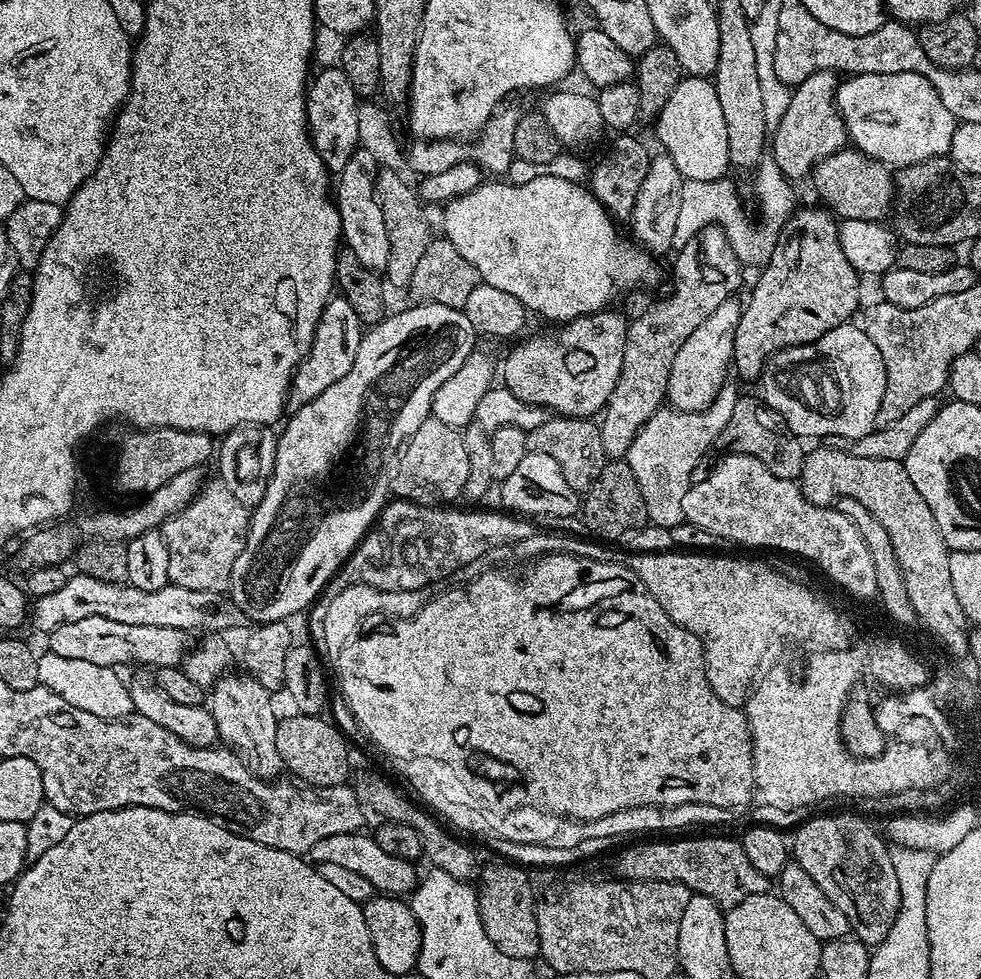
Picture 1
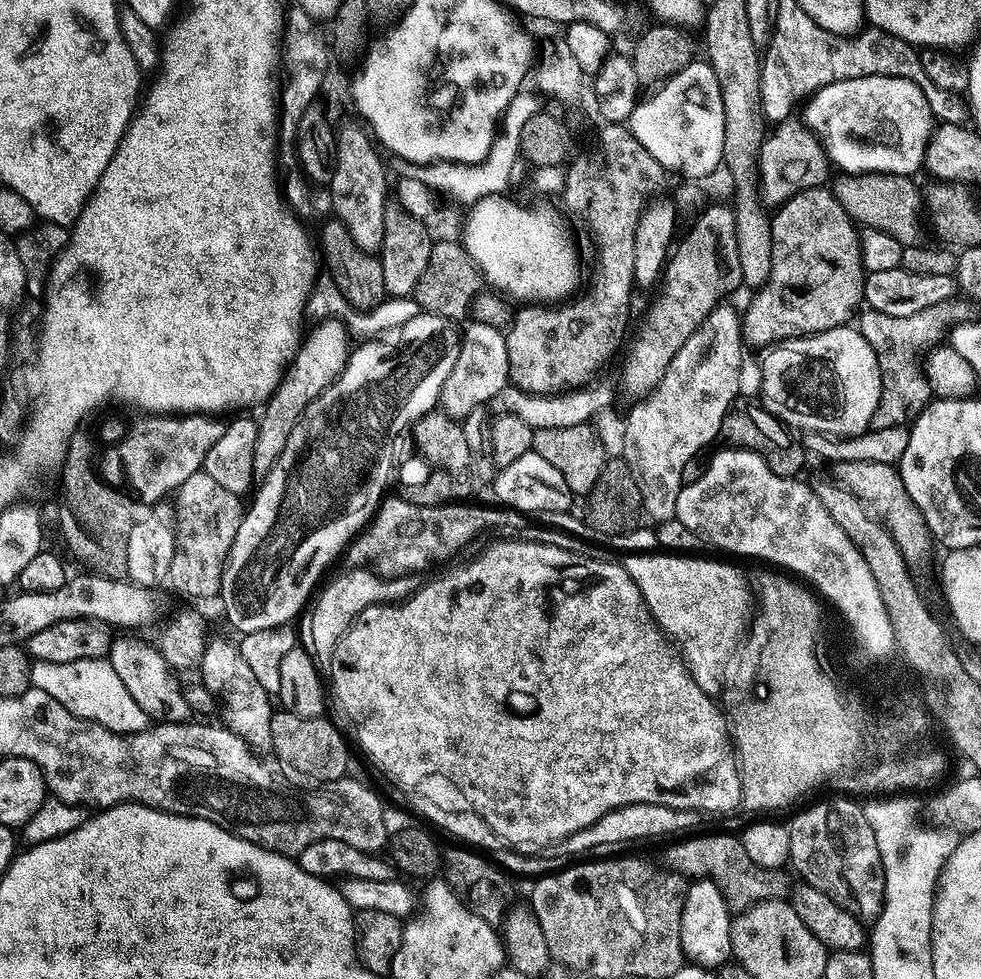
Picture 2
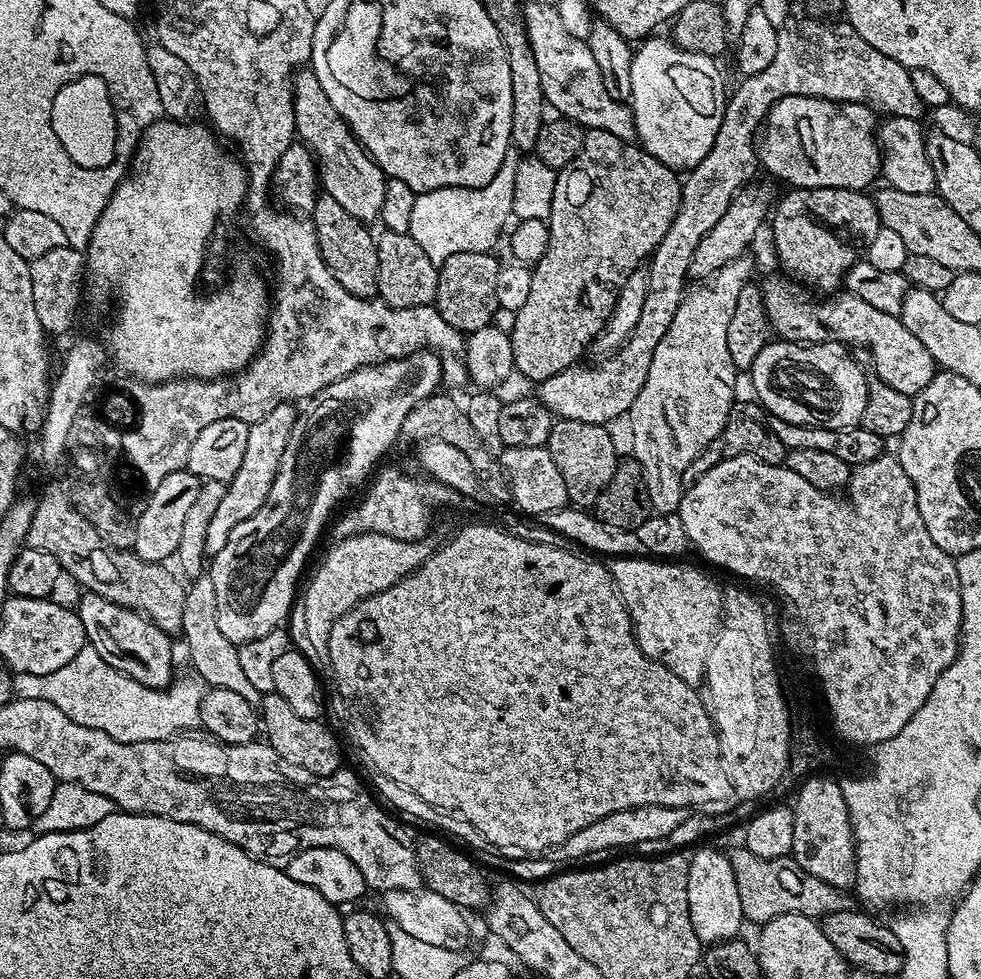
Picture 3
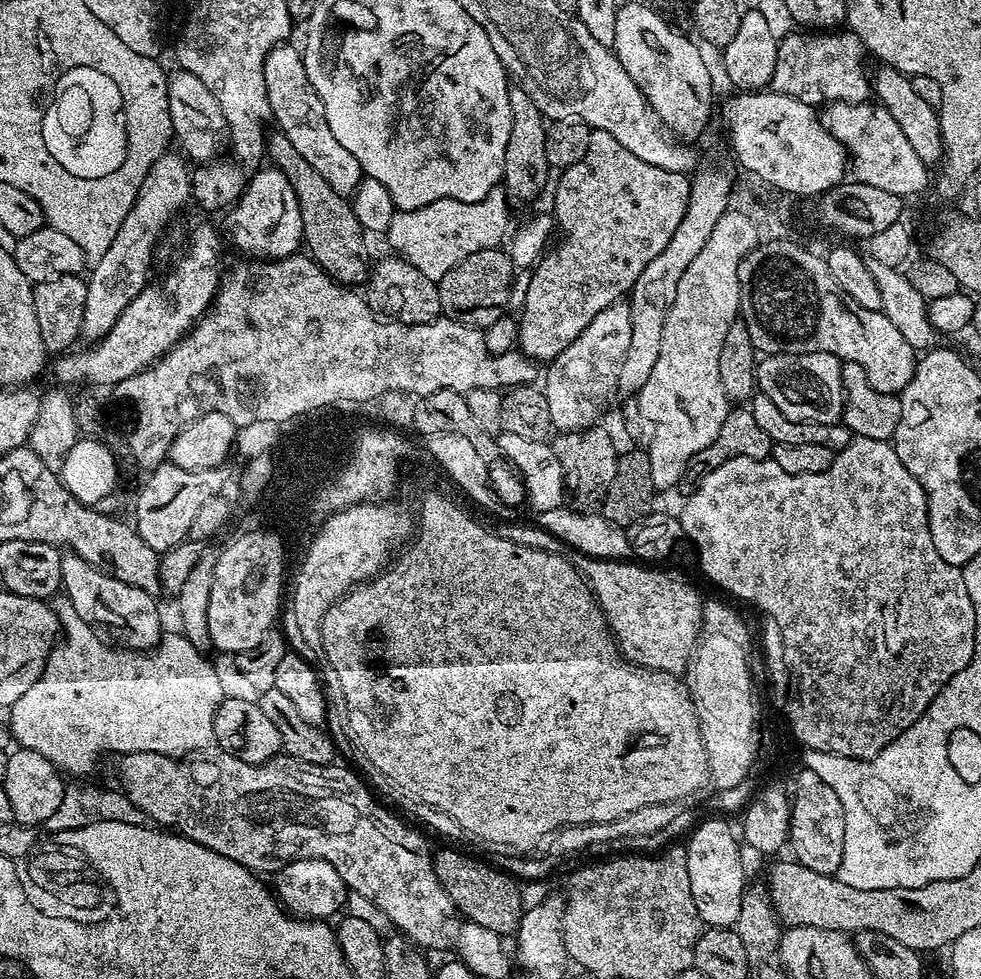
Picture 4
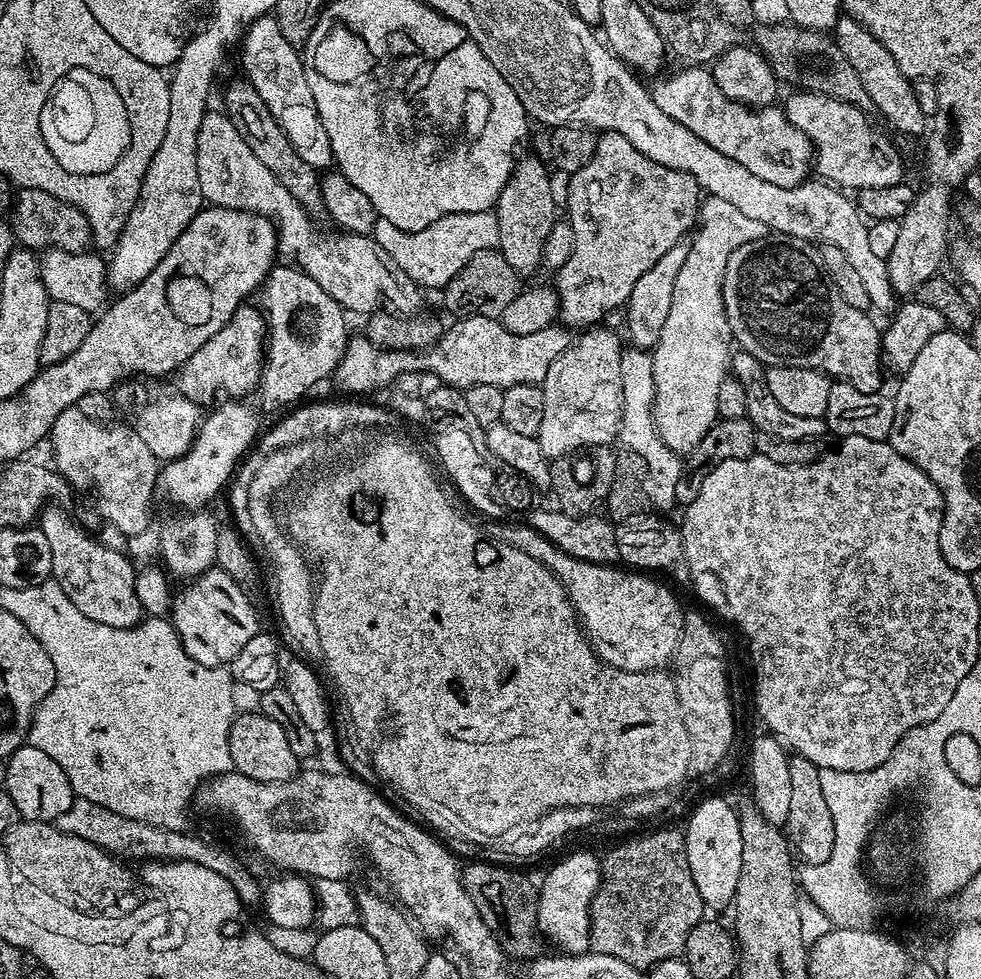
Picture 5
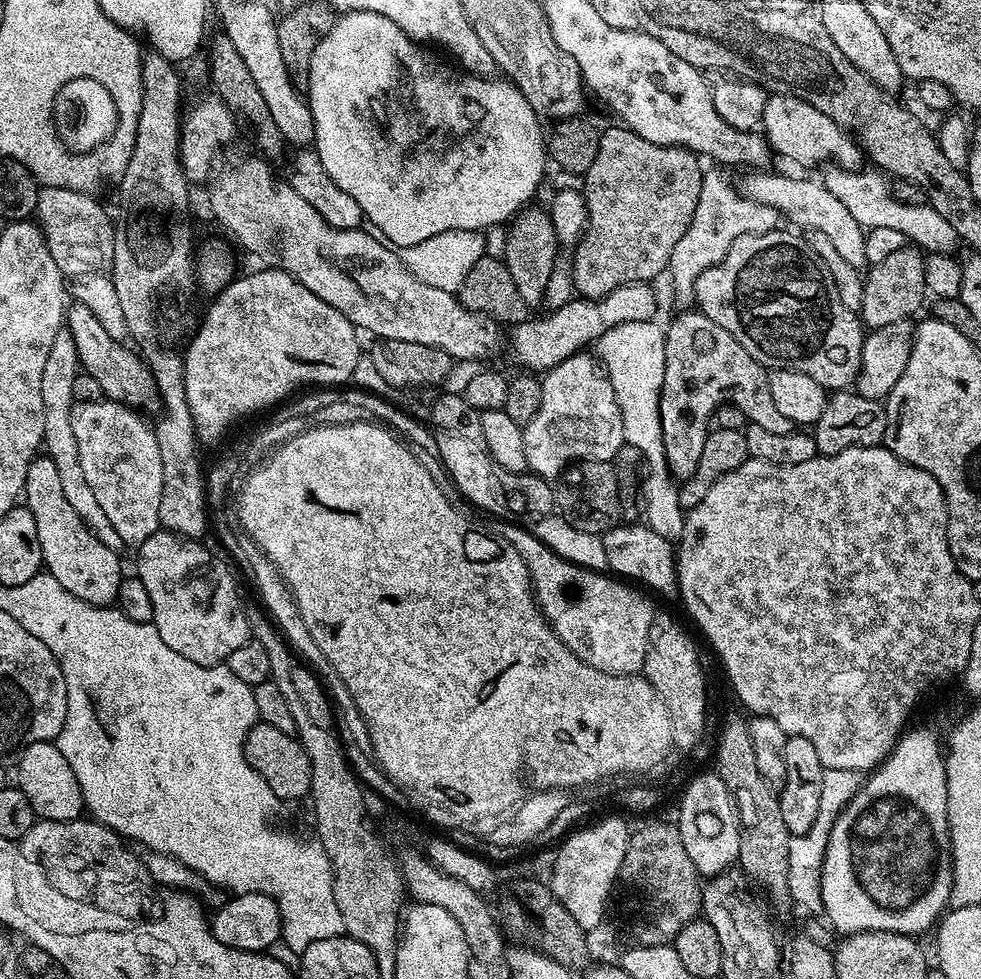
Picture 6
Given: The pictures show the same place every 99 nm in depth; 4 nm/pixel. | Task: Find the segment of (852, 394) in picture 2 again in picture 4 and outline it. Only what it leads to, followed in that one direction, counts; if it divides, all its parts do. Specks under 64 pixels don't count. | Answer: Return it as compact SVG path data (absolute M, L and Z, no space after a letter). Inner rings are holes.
M774 354L756 365L756 385L786 414L786 418L807 424L835 424L844 414L844 386L841 360L834 354Z

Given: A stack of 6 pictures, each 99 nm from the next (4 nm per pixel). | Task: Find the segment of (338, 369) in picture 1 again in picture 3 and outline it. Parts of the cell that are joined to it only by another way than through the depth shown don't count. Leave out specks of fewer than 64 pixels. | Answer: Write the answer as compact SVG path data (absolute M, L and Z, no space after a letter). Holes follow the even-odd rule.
M295 403L279 404L258 422L251 424L246 438L246 454L242 454L242 466L238 466L238 474L227 481L222 502L210 520L210 527L206 530L205 553L209 557L216 556L222 546L230 538L230 530L238 526L238 522L246 522L254 514L258 514L260 507L266 502L270 494L270 486L274 486L274 478L282 466L282 454L286 454L286 442L290 442L290 430L294 430L294 422L298 415Z

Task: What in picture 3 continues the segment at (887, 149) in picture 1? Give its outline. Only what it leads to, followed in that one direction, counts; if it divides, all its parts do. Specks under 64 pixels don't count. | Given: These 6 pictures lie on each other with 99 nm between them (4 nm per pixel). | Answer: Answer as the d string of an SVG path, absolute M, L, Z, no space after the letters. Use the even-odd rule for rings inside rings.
M787 96L770 110L758 140L758 160L766 171L780 180L789 180L792 188L867 189L882 172L882 151L878 143L877 113L866 104L842 104L817 96Z

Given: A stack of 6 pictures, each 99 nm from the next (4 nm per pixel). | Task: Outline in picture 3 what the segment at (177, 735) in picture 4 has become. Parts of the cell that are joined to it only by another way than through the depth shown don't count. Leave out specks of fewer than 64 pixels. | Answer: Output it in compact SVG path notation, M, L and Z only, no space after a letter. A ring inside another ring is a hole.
M90 646L78 650L78 654L70 658L62 670L54 670L54 674L17 675L12 691L22 700L50 702L58 706L62 714L74 718L74 722L102 730L110 734L110 738L118 738L118 742L168 740L181 730L195 729L200 723L200 703L205 694L201 681L196 678L173 679L166 690L142 686L134 682L134 678L102 662L102 654Z

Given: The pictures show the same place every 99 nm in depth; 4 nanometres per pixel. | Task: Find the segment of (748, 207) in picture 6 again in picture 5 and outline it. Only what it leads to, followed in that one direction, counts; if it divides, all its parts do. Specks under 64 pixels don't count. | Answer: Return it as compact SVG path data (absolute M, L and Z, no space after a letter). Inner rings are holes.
M708 196L701 203L698 227L688 244L686 262L682 262L682 270L678 270L678 278L674 281L674 298L670 302L666 326L662 326L662 338L651 353L656 391L654 422L662 442L666 442L666 446L670 446L670 450L677 454L687 454L696 448L719 417L718 390L725 377L729 375L728 351L734 348L730 322L726 318L722 298L726 262L730 262L730 254L734 254L738 246L761 240L763 236L769 235L769 232L770 229L762 222L758 222L758 218L742 214L742 210L730 206L730 202L722 202L722 198Z

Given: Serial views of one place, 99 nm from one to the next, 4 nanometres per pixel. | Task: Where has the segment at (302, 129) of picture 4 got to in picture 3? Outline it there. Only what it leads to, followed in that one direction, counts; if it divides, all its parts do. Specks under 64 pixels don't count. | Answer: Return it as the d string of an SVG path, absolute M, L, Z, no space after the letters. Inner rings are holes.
M311 70L304 71L295 77L292 94L296 115L296 135L312 149L323 191L328 193L330 198L334 198L354 218L363 222L379 221L383 198L386 195L385 174L372 161L372 155L360 145L360 139L352 133L342 114L330 102L330 98L326 98L326 90L322 90L322 82L318 82L316 73Z

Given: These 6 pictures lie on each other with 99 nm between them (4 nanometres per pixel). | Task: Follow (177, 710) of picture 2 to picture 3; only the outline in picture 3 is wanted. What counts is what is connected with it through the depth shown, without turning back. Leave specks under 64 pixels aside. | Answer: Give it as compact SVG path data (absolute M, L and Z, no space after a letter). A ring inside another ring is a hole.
M85 591L83 595L78 611L84 627L84 639L91 648L98 650L98 654L102 654L102 662L114 666L114 670L134 678L134 682L142 686L167 689L174 679L173 637L142 612L135 612L133 608L126 606L118 606L90 591Z

